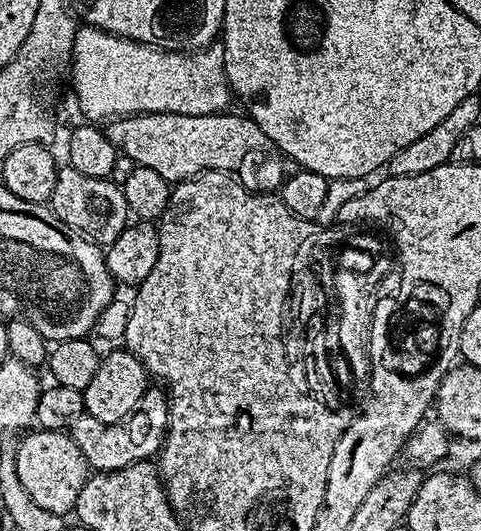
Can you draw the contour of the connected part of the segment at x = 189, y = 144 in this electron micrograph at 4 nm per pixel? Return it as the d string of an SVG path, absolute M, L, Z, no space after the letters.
M232 112L210 115L139 113L107 122L106 132L119 156L129 157L135 165L150 167L150 171L158 171L158 175L170 183L186 181L199 173L226 173L251 193L275 194L286 176L284 154L251 117L243 112Z

